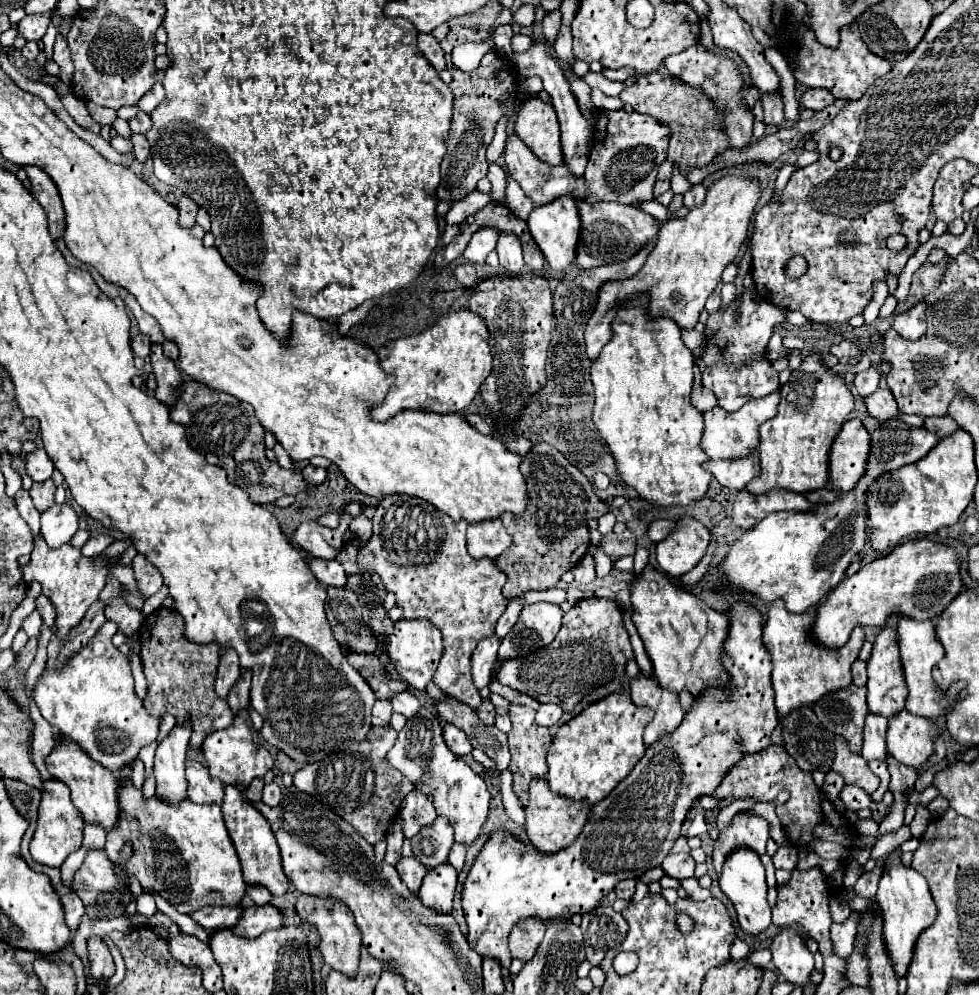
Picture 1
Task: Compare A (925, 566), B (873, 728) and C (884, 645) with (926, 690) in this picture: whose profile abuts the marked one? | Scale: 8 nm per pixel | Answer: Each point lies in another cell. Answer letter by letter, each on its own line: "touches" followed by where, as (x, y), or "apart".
A: touches (917, 620)
B: apart
C: touches (901, 662)

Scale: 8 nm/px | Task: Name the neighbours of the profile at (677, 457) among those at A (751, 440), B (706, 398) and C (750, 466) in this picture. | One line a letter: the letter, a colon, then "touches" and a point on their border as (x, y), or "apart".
A: touches (701, 436)
B: touches (691, 402)
C: touches (708, 468)

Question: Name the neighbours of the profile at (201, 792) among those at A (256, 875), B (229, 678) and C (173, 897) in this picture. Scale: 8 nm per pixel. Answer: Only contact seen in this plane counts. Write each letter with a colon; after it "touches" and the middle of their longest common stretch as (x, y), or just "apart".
A: touches (223, 793)
B: apart
C: touches (202, 803)

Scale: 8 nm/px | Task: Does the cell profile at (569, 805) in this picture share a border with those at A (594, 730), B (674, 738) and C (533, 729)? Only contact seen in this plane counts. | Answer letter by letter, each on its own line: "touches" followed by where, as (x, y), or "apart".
A: touches (564, 795)
B: touches (570, 843)
C: touches (529, 786)

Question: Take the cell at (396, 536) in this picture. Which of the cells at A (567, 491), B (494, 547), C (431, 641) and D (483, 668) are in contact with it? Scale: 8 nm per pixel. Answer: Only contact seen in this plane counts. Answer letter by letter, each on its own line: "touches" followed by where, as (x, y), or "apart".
A: touches (505, 582)
B: touches (468, 549)
C: touches (441, 639)
D: touches (470, 657)

